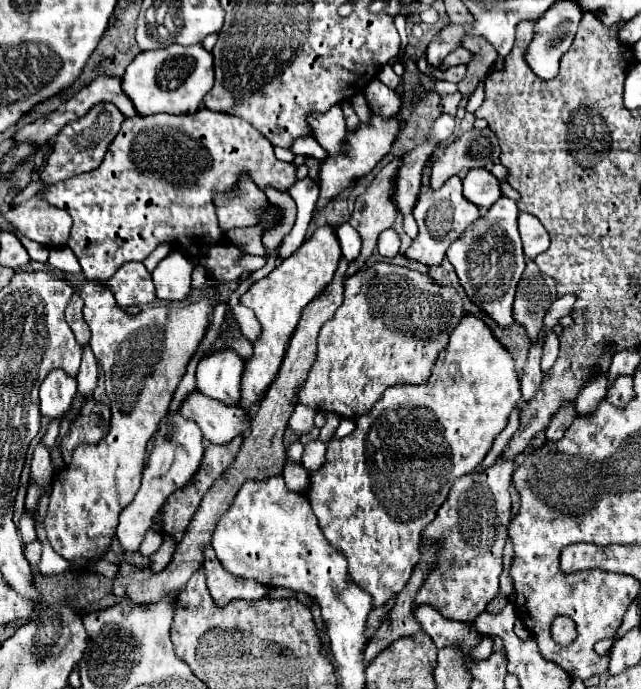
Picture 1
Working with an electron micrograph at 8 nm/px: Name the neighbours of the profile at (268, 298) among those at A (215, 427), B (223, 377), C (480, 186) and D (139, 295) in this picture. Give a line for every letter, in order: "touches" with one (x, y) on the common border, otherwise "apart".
A: touches (242, 409)
B: touches (240, 382)
C: apart
D: apart

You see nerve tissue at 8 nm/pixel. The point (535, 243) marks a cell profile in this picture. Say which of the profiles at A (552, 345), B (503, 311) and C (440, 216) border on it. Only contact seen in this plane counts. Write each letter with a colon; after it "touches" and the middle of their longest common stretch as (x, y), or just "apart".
A: apart
B: touches (520, 236)
C: apart

